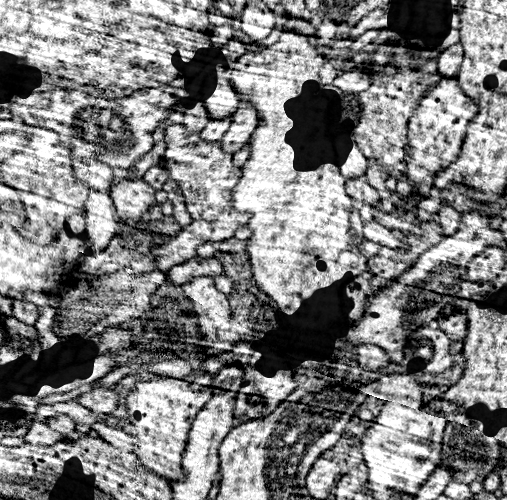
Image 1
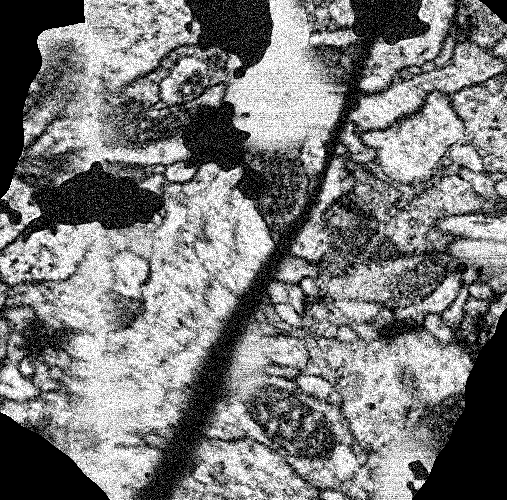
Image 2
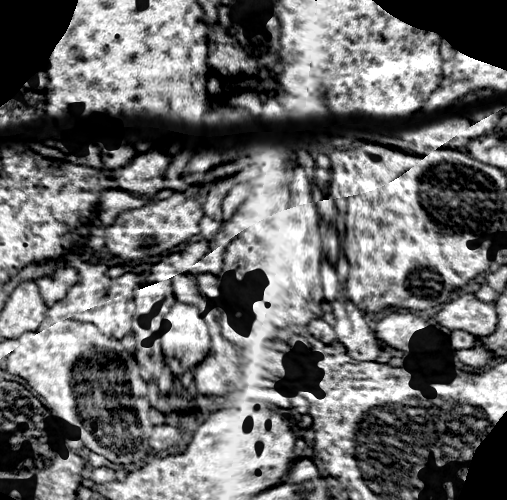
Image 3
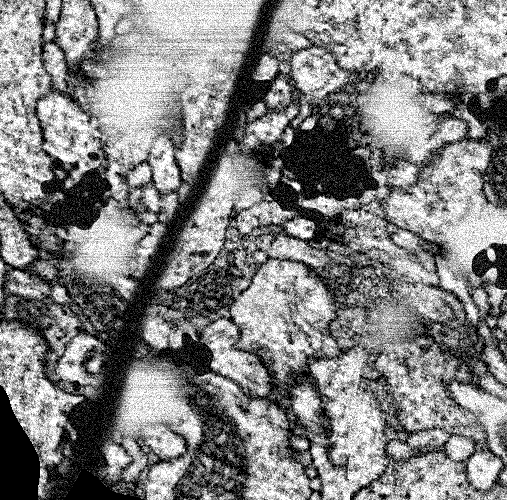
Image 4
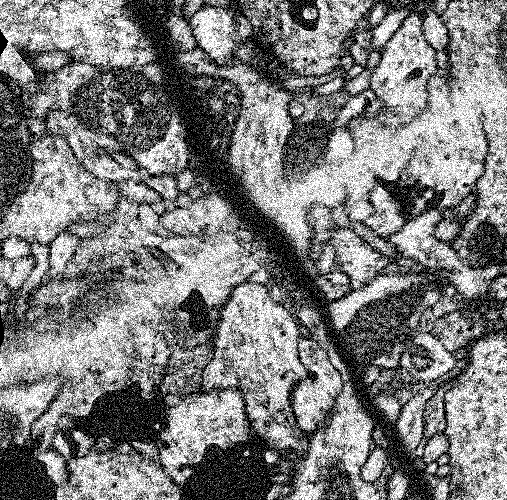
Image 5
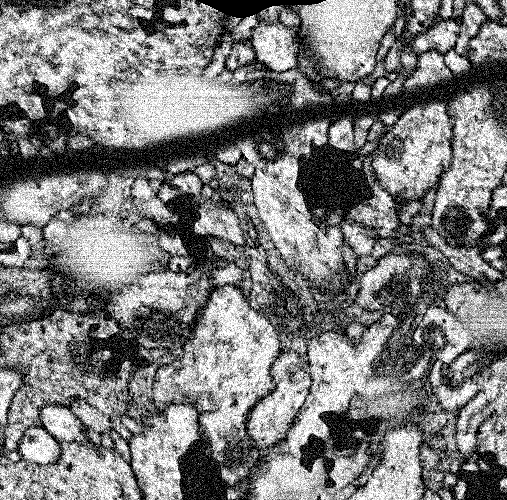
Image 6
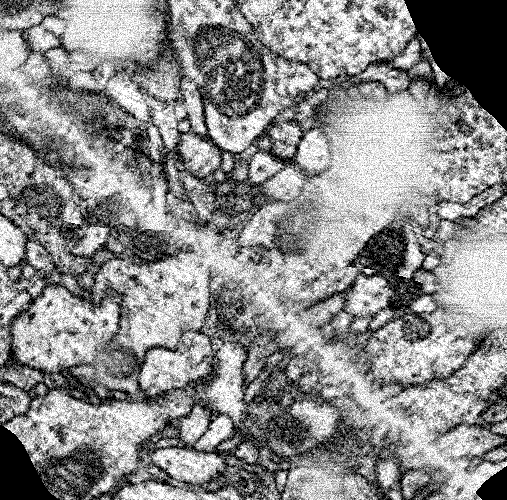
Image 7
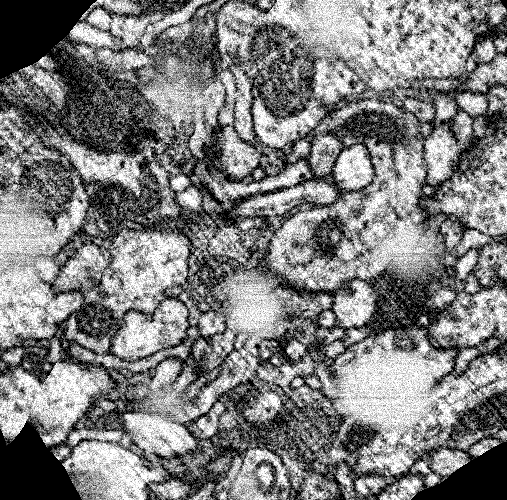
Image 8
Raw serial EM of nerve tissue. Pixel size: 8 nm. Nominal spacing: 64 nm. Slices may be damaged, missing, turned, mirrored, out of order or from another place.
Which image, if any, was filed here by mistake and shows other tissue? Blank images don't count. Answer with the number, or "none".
3

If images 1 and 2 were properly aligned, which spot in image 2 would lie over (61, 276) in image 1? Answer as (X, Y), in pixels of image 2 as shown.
(402, 327)

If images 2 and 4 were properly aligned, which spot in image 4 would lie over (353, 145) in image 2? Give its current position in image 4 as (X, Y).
(307, 345)

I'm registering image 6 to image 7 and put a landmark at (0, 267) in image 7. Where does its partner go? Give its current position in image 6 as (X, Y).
(88, 458)

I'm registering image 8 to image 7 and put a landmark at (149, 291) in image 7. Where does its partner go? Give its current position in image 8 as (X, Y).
(133, 253)

